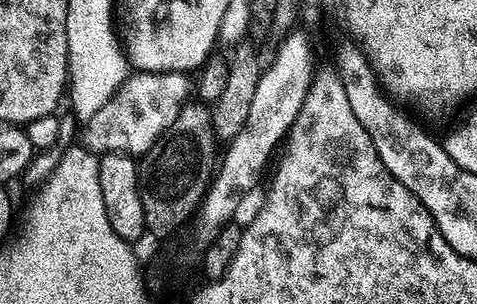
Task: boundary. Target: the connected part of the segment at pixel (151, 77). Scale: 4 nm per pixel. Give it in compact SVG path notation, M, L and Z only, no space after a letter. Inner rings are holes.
M135 72L128 75L121 87L105 105L88 116L84 145L96 154L124 152L142 156L155 144L164 130L176 121L177 114L188 103L191 94L189 79L181 72Z

